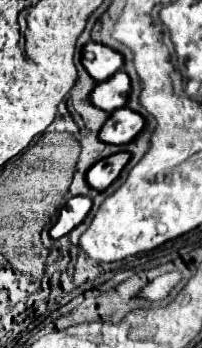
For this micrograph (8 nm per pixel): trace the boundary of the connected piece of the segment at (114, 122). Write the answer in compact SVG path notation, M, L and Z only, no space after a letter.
M121 107L109 115L99 131L99 139L109 145L125 145L143 129L143 125L145 121L141 115L137 115L129 107Z

